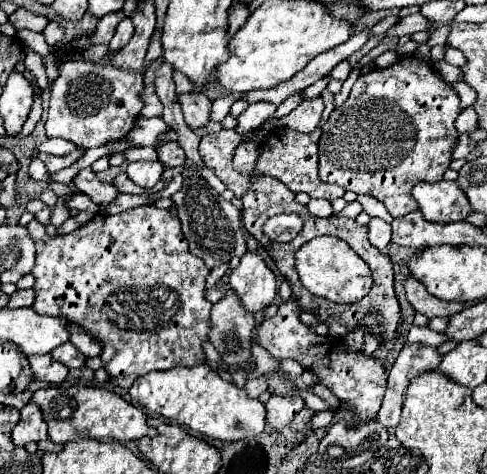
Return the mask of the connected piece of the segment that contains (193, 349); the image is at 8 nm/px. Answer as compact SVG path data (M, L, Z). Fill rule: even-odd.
M145 205L145 207L137 207L133 211L125 211L125 213L119 213L119 215L105 215L105 213L97 213L91 221L87 221L85 225L77 227L75 231L71 231L69 235L55 235L55 237L49 237L45 227L39 223L39 221L31 221L27 225L27 231L31 235L31 239L35 241L37 245L37 265L33 269L33 277L35 277L35 303L33 303L33 309L39 313L39 315L55 315L55 317L67 317L71 323L83 327L83 331L95 335L101 343L103 343L103 353L101 353L101 359L105 363L105 369L107 373L111 375L111 381L123 389L129 389L133 385L133 381L137 377L143 377L151 371L167 371L167 369L173 369L177 365L185 365L185 367L191 367L191 365L199 365L205 361L205 353L201 349L201 341L205 341L209 337L209 313L211 313L211 303L205 301L205 279L209 275L209 269L207 265L203 263L203 259L191 255L189 247L187 247L187 239L183 237L181 233L181 221L177 215L169 213L169 211L163 211L163 209L157 209L155 205Z

